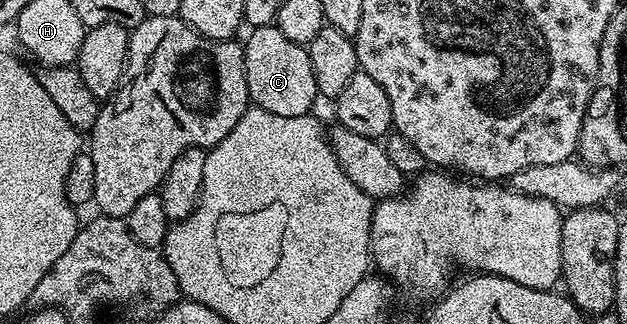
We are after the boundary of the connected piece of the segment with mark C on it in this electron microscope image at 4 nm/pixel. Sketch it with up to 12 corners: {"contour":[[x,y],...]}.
{"contour":[[275,27],[243,40],[248,98],[302,117],[318,92],[308,48]]}

